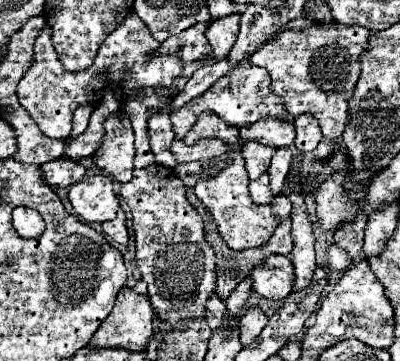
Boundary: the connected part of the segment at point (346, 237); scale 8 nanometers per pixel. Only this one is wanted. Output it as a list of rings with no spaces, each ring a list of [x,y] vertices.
[[[359,215],[357,219],[353,219],[351,223],[347,223],[345,227],[341,227],[335,233],[335,245],[341,247],[341,249],[345,249],[351,259],[357,259],[359,253],[361,253],[365,223],[367,223],[367,217]]]

